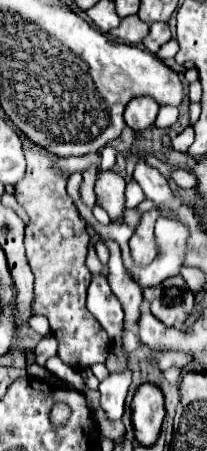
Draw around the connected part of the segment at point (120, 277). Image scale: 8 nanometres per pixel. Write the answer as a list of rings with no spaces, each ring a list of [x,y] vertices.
[[[102,238],[104,244],[110,248],[110,276],[108,284],[114,292],[114,296],[120,300],[124,314],[126,314],[126,326],[136,326],[138,316],[140,316],[140,306],[142,306],[142,288],[126,274],[126,268],[120,258],[120,248],[114,240]]]

